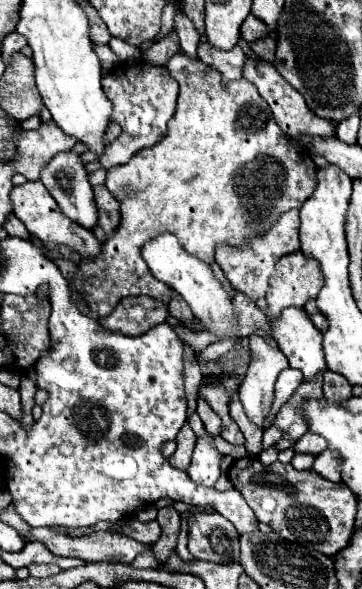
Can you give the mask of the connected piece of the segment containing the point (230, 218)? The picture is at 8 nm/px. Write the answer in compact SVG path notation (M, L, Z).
M180 52L174 54L174 56L166 62L166 68L168 68L168 72L172 74L172 78L180 84L178 108L176 108L176 114L172 116L172 120L168 122L168 132L166 132L154 146L140 150L140 152L130 160L130 164L114 166L114 168L108 170L108 174L106 174L106 184L104 184L104 186L106 186L106 188L112 192L112 196L120 202L120 224L118 224L116 232L112 232L112 236L110 236L108 240L102 242L102 252L100 252L96 258L82 258L82 260L80 260L78 272L76 272L74 280L68 284L68 286L70 286L70 292L72 292L72 304L76 304L76 308L78 308L84 316L94 318L94 320L108 316L108 314L112 312L112 308L114 308L122 298L126 298L126 296L142 296L142 294L146 294L146 296L150 296L150 298L154 298L154 300L160 300L160 302L164 302L164 304L170 302L170 298L172 298L174 292L172 292L164 282L158 282L158 280L152 276L150 268L146 266L146 262L144 262L144 258L142 258L142 252L140 252L140 250L142 250L142 246L144 246L148 240L152 240L152 238L156 238L156 236L160 236L160 234L164 234L164 232L170 232L170 234L174 234L174 236L178 238L178 242L184 246L186 252L190 252L192 256L200 258L200 260L206 262L206 264L212 264L212 262L214 262L214 248L216 248L218 244L224 242L224 244L228 244L228 246L232 246L232 248L240 248L246 240L256 238L256 236L262 236L264 232L268 232L268 230L278 222L280 214L284 214L284 212L288 212L288 210L292 210L292 208L300 208L300 206L304 204L304 200L306 200L306 198L314 192L314 188L316 188L316 176L314 176L314 174L316 174L316 166L314 166L314 162L308 158L306 148L300 146L300 144L296 144L292 138L284 136L284 132L280 132L278 124L274 122L274 116L272 116L272 110L270 110L268 102L258 94L258 90L256 90L256 86L254 86L252 82L240 78L240 80L234 80L234 82L228 84L228 86L222 86L220 74L218 74L214 68L208 68L208 66L202 64L200 60L192 62L190 58L186 58L186 56L180 54Z

